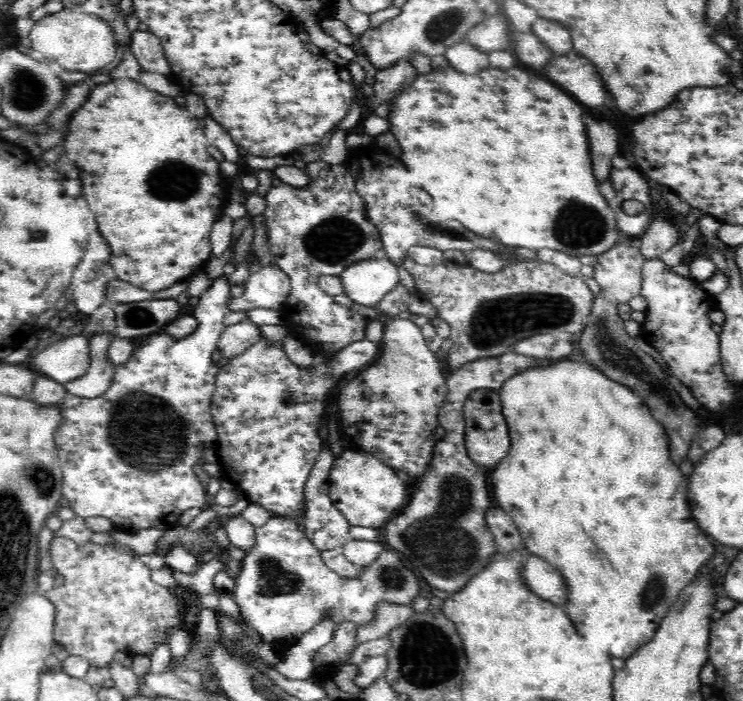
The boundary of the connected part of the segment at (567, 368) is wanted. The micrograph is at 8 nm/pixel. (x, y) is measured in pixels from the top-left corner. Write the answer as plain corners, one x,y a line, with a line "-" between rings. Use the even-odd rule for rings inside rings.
568,358
554,363
543,363
531,370
514,374
510,380
504,382
498,393
512,438
512,450
504,460
498,462
494,472
489,472
489,480
492,480
490,491
496,498
496,504
512,516
514,524
522,534
521,537
524,538
524,548
527,548
525,552
546,559
565,579
568,594
564,609
568,612
568,618
574,622
574,626
578,626
582,636
588,638
590,642
602,644
612,659
629,659
640,646
654,638
670,607
678,600
686,586
700,574
700,568
706,566
710,560
712,562
712,555
717,551
710,543
708,535
694,520
690,500
686,496
688,481
680,474
678,466
674,466
674,462
670,460
669,438
665,428
651,415
650,409
638,394
634,394
633,390
630,392
626,386
618,382
612,382
610,378
594,369
588,361
576,362

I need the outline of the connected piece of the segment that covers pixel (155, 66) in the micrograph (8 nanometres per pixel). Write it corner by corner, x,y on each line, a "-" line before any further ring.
135,30
131,36
130,47
142,70
165,76
171,71
160,40
150,31

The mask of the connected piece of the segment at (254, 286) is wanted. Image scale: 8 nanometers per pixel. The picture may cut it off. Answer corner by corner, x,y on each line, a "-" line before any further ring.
275,265
261,266
258,272
248,276
240,298
228,300
230,311
247,311
251,308
285,310
284,305
291,292
288,273

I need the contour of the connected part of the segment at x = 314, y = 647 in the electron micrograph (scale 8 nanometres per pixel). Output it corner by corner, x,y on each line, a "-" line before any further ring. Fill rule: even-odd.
324,617
288,648
288,654
276,663
274,668
290,680
310,679
314,668
314,653
334,638
336,629
336,622

